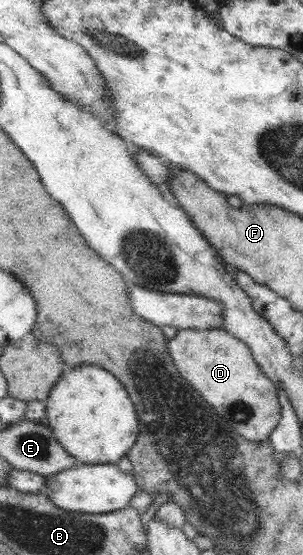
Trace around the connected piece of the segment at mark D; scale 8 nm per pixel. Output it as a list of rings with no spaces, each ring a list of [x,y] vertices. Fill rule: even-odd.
[[[178,329],[168,346],[181,375],[197,386],[197,392],[209,400],[239,434],[252,441],[264,441],[271,436],[281,420],[277,385],[265,376],[246,342],[225,329]]]

